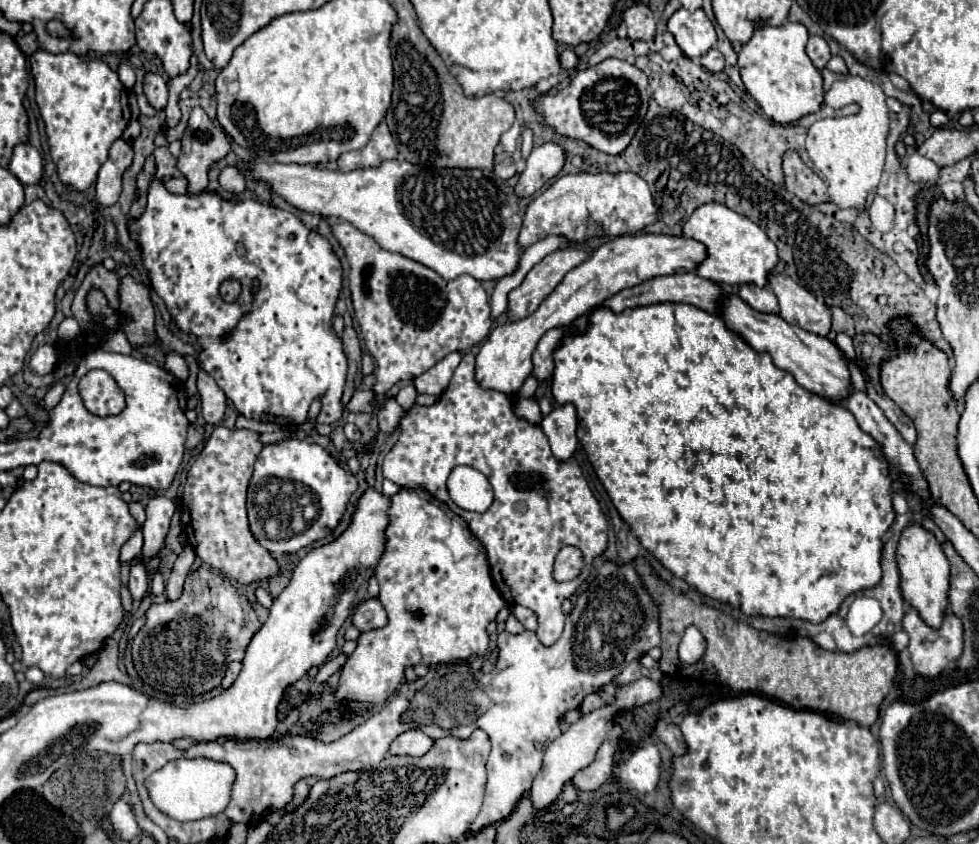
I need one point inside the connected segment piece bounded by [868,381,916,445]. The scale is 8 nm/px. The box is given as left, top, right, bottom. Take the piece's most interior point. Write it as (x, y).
(891, 410)

